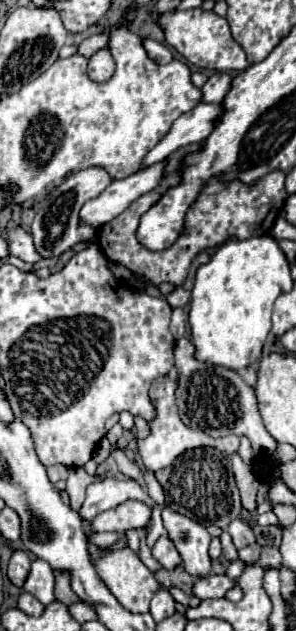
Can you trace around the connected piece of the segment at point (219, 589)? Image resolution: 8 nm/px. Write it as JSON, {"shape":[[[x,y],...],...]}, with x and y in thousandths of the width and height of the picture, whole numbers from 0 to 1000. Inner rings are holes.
{"shape":[[[713,910],[699,916],[679,916],[659,929],[652,929],[652,941],[679,951],[693,948],[753,948],[760,938],[774,932],[794,929],[794,919],[780,919],[760,910]]]}

